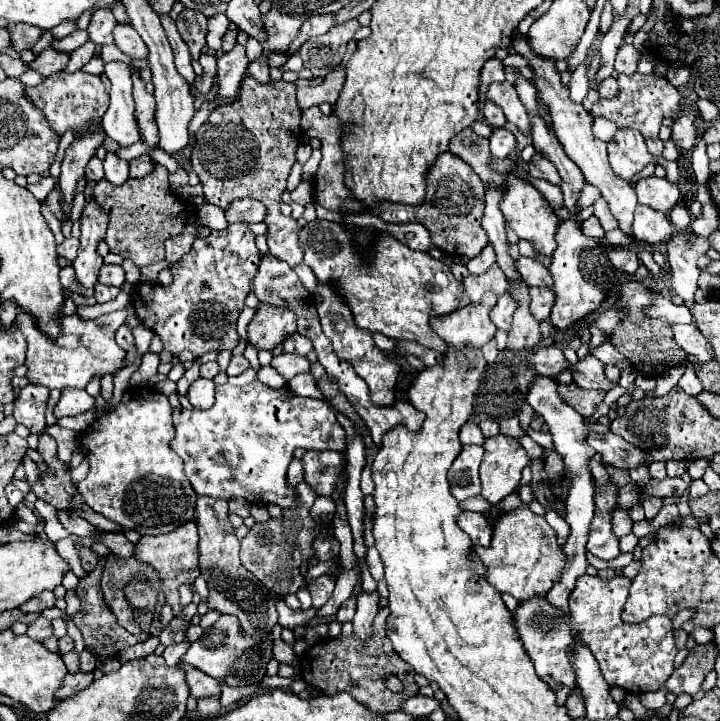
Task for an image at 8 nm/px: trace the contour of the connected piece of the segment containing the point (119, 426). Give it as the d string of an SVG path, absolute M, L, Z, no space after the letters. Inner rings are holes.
M138 390L126 392L108 416L96 420L80 436L80 448L90 460L90 472L82 482L78 482L78 492L94 512L106 516L126 530L152 536L168 534L194 518L194 504L198 494L194 494L182 472L182 458L168 446L168 442L174 438L174 424L172 406L164 394L158 392L158 396L150 394L144 398Z

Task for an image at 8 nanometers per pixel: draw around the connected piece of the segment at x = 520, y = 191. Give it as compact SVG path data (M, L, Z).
M510 174L504 184L506 184L506 196L500 202L500 210L502 210L504 218L510 222L512 230L520 238L528 240L534 246L536 254L540 254L540 256L552 256L552 252L556 250L554 234L556 234L556 228L558 228L560 220L552 212L550 204L544 200L544 196L534 186L530 186L526 180L518 178L516 174Z

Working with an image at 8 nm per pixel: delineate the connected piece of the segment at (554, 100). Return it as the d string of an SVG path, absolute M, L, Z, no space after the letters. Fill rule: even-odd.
M514 34L514 42L512 42L512 48L516 54L520 54L522 58L528 60L528 66L530 70L534 72L534 86L538 90L538 98L540 102L548 108L550 112L550 118L552 118L552 128L560 140L560 144L564 146L564 152L576 162L576 166L582 170L584 178L588 184L596 186L600 190L600 194L604 196L604 200L608 202L610 206L610 212L614 214L614 218L620 222L620 230L626 232L626 234L632 234L632 220L634 220L634 208L636 208L636 194L632 190L632 186L624 180L620 180L612 170L610 170L610 164L608 164L608 158L606 158L606 142L598 140L590 126L592 126L592 114L582 106L582 104L576 104L570 100L570 90L562 84L560 80L560 74L556 70L556 62L554 58L542 58L540 54L534 54L534 50L530 50L530 42L524 34Z

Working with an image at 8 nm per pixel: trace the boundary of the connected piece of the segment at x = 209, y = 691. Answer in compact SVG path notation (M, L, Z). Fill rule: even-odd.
M178 662L178 666L186 672L186 682L190 686L190 694L196 698L204 698L204 696L220 696L220 684L202 674L202 670L194 670L194 666L186 666L186 662Z

